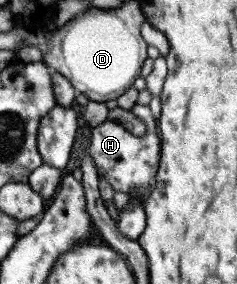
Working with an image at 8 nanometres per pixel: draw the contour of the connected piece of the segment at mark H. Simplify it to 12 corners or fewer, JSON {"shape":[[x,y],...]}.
{"shape":[[129,108],[145,133],[105,120],[87,153],[113,192],[146,190],[159,163],[157,120]]}

